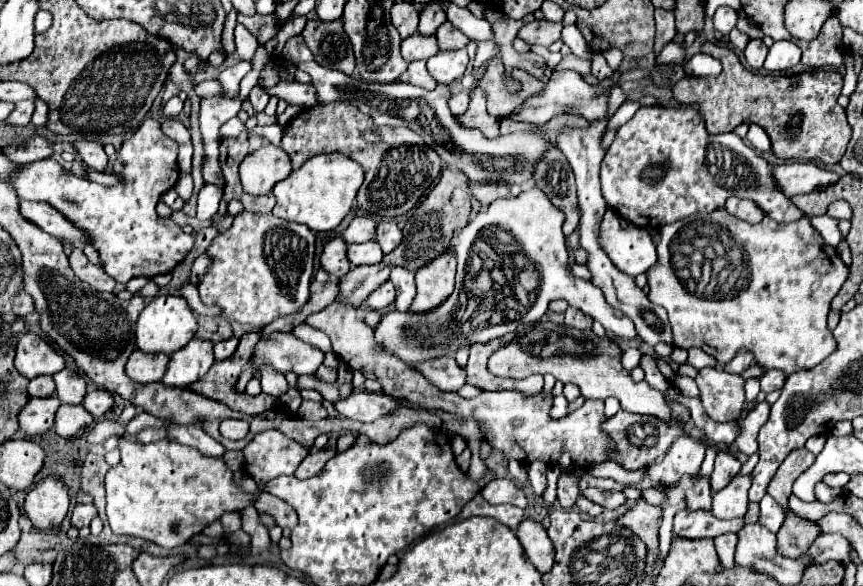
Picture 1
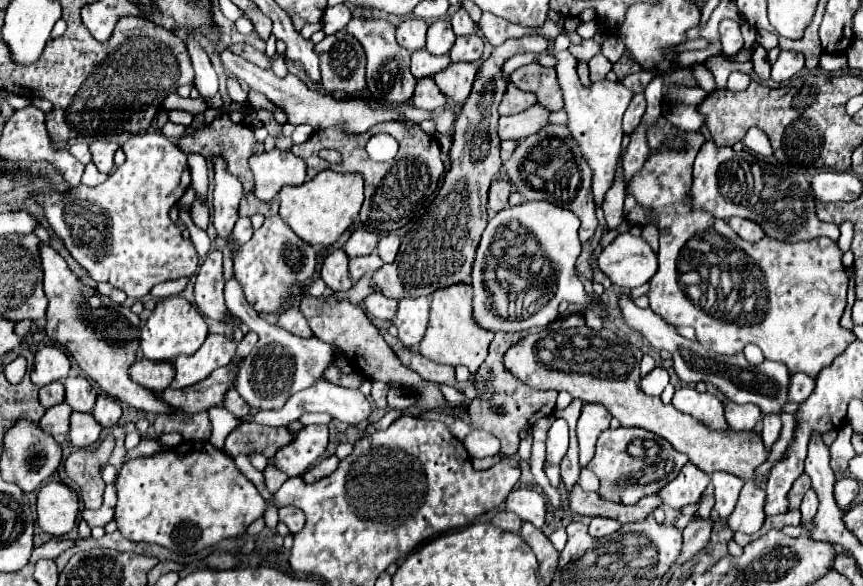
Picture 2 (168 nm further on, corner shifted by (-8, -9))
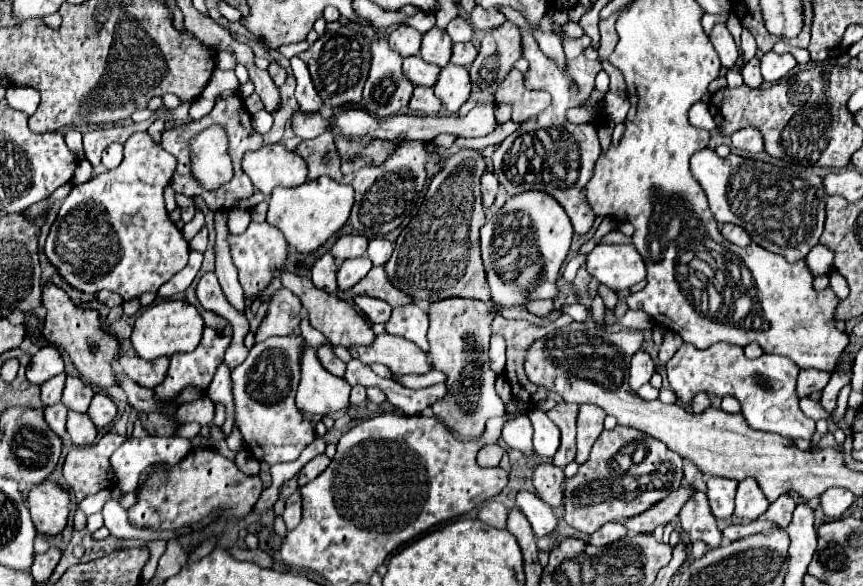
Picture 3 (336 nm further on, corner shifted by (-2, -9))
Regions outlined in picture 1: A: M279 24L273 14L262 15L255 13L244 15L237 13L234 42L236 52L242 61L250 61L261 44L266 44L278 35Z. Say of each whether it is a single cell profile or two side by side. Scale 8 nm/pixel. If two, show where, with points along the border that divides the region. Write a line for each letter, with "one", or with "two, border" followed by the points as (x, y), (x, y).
A: two, border (236, 21), (240, 21), (259, 44)

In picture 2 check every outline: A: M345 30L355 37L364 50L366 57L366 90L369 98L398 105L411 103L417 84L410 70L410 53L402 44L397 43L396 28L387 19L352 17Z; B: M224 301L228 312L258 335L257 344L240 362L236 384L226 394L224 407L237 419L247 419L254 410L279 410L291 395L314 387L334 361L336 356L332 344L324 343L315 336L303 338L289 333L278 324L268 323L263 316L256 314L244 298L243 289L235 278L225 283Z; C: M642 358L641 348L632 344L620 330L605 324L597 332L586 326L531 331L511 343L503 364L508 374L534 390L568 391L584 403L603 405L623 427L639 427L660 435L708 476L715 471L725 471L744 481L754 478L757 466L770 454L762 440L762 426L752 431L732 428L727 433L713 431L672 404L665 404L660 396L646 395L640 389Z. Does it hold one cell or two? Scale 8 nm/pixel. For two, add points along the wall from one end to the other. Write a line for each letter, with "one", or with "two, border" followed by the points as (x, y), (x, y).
A: one
B: two, border (235, 385), (238, 394), (253, 410)
C: one

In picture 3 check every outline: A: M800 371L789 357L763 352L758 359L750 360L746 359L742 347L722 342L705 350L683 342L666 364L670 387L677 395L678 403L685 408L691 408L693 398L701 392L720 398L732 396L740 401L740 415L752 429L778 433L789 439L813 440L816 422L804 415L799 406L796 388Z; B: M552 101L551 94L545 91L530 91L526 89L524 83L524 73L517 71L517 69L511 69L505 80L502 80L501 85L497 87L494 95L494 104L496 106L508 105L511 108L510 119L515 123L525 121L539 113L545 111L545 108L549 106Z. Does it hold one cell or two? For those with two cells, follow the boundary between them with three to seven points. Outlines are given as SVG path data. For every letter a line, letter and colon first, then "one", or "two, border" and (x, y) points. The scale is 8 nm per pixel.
A: one
B: one

